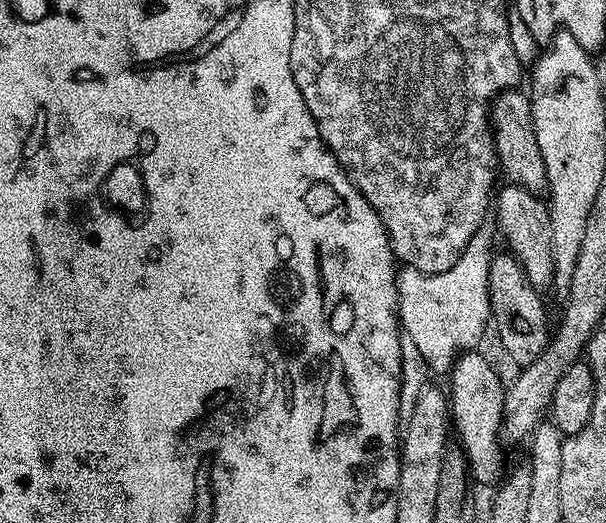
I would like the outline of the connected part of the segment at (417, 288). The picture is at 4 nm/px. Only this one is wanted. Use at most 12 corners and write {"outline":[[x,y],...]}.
{"outline":[[489,214],[446,272],[397,271],[397,317],[447,375],[491,319]]}

